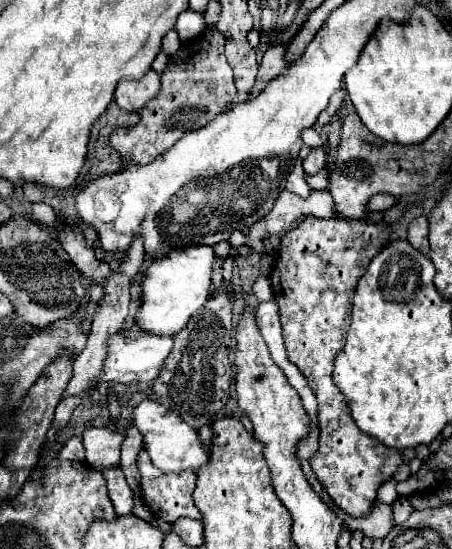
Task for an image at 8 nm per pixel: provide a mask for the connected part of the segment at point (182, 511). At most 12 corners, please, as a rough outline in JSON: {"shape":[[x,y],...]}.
{"shape":[[144,450],[138,456],[142,499],[174,524],[202,520],[192,492],[196,474],[162,474]]}

